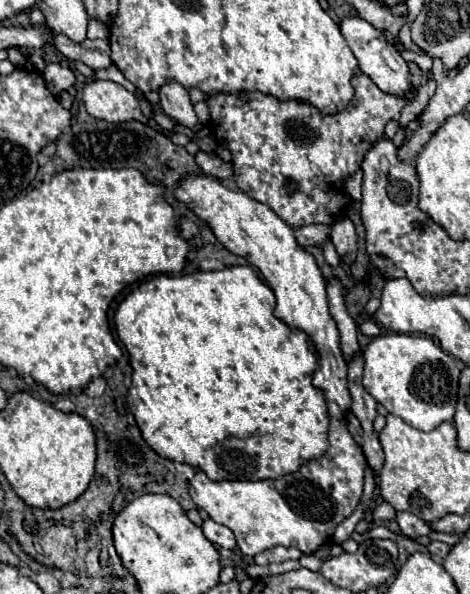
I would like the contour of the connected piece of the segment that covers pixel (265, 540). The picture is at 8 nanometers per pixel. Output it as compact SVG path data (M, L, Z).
M331 418L329 424L329 448L321 458L305 462L299 470L285 474L275 480L257 480L257 482L241 482L241 480L209 480L205 472L195 468L195 476L189 480L189 494L197 508L205 510L211 520L233 530L237 546L243 554L255 556L275 546L293 546L303 554L313 554L319 546L331 542L335 528L355 510L359 498L363 494L363 470L365 470L363 450L355 444L353 436L347 430L345 420Z

